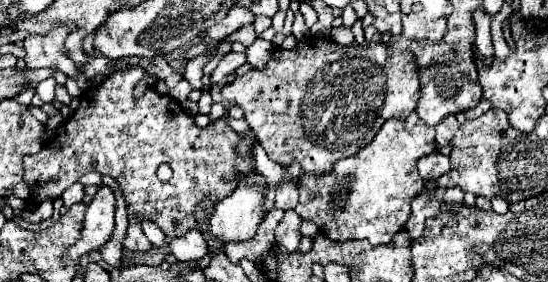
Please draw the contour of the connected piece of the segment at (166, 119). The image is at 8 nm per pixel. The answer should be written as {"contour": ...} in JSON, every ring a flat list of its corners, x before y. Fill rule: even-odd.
{"contour":[[133,66,123,72,113,72,99,86,85,90,79,108,73,112,73,116,67,122,59,126,53,140,45,142,41,152,25,156,25,180,31,188,31,202,43,202,47,196,51,200,59,198,63,190,71,186,71,182,77,182,79,176,95,168,99,174,111,176,121,186,131,220,135,222,153,220,167,236,183,236,191,228,197,228,193,214,203,198,219,202,237,188,235,146,239,142,239,134,227,124,225,118,217,120,215,124,209,124,207,128,195,126,193,118,187,116,175,100,157,94,153,88,147,88,147,92,141,98,135,98,133,88,137,86,143,74,145,74,143,68],[161,164,169,164,173,170,169,182,161,182,157,178,157,168],[39,182,45,184,41,186,39,192,35,192,35,184]]}

